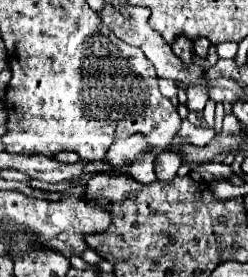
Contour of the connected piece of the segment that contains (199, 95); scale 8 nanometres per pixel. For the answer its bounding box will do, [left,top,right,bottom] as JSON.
[188,86,206,112]

